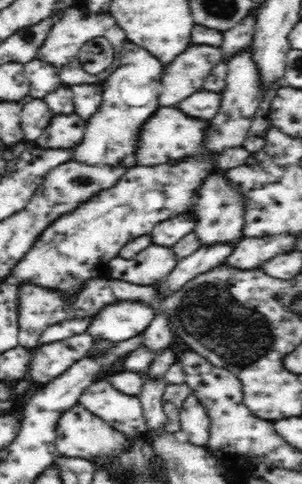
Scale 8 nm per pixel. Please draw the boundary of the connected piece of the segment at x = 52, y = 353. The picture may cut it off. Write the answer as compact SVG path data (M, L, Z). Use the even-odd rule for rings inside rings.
M85 332L65 338L65 341L55 342L53 346L34 348L35 362L29 370L31 380L41 384L51 382L53 378L61 376L73 362L77 362L77 358L83 358L93 344L93 338L89 338L89 334Z

